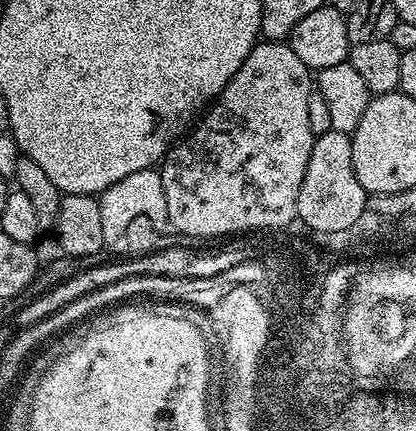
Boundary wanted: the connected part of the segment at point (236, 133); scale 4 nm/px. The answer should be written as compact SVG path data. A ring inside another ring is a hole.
M262 40L252 48L252 52L248 52L248 56L244 60L244 64L240 64L236 76L232 76L232 80L228 80L228 84L222 89L222 93L209 107L208 113L205 115L207 118L199 126L197 123L189 131L188 137L179 141L161 163L160 173L164 184L166 203L168 204L170 225L179 235L182 233L191 234L194 238L218 238L221 234L238 234L241 230L278 230L281 226L288 225L290 221L293 223L297 219L300 184L304 184L304 172L308 168L308 156L312 152L312 144L316 137L308 116L311 93L312 71L304 64L304 60L300 60L300 56L296 56L296 52L292 52L292 48L285 41Z

